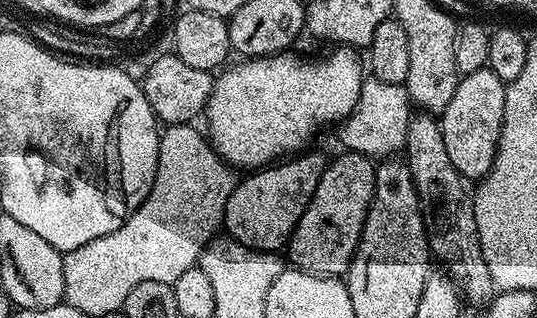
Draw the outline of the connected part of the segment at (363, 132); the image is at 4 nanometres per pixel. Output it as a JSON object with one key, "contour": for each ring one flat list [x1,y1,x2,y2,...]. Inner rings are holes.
{"contour":[[368,76,363,79,356,108,339,125,338,136,347,151,364,154,372,160,384,160,405,149,411,117,412,103,404,84,387,84]]}

